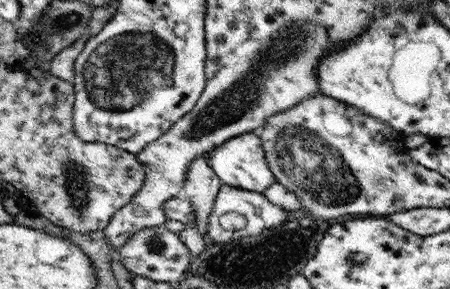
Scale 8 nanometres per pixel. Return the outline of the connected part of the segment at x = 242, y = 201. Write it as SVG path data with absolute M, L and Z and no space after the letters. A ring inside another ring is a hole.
M221 184L216 193L211 212L207 216L208 227L205 237L209 237L211 242L215 244L229 243L237 239L241 240L243 238L257 236L261 231L275 228L275 226L281 226L287 221L287 212L279 209L279 207L275 207L275 204L272 204L262 193L235 189L234 187ZM225 213L237 213L237 215L243 216L246 221L245 227L233 231L221 229L218 219L221 215L225 215Z

